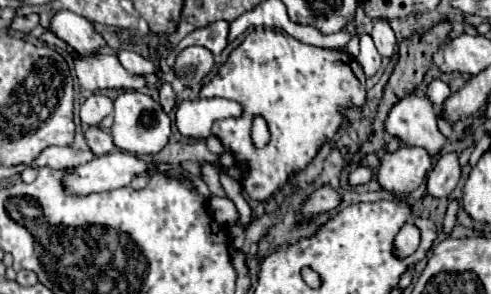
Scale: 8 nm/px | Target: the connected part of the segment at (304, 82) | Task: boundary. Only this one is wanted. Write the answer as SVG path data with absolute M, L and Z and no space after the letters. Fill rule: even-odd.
M255 28L229 54L227 62L219 68L213 80L199 90L199 98L227 98L243 106L243 114L239 118L215 121L211 132L213 136L221 140L227 152L233 152L235 162L245 168L245 180L241 180L241 186L249 194L249 198L257 202L265 202L279 188L283 188L283 184L287 182L291 174L305 170L313 162L313 158L317 156L323 144L333 140L347 110L351 106L361 106L365 102L365 74L361 66L355 62L355 58L347 52L309 46L291 36L285 36L283 32ZM253 116L263 116L269 122L271 142L261 150L253 146L251 136L249 136Z

